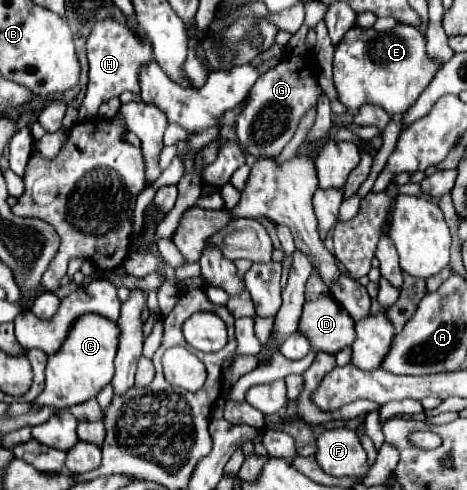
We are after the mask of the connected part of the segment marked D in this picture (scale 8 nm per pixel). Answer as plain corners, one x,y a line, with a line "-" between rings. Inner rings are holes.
311,274
311,278
307,280
305,306
299,320
299,332
311,340
313,350
321,350
329,354
337,354
339,350
351,346
351,342
355,340
355,322
351,322
347,310
343,310
339,302
335,302
333,294
317,274

